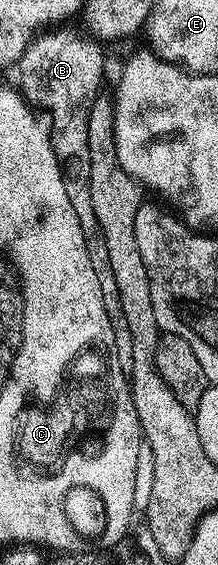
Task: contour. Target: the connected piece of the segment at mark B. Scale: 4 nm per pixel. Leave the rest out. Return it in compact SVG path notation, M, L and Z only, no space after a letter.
M56 28L51 32L41 33L24 49L18 63L18 71L20 70L18 90L33 107L41 106L48 113L52 147L60 165L62 180L66 184L66 196L70 196L70 204L78 215L84 238L88 242L92 267L98 276L102 300L106 304L106 312L114 328L116 347L121 359L128 360L132 357L130 327L126 324L126 312L122 312L122 300L118 300L118 284L114 284L114 272L110 269L106 240L98 228L98 216L94 216L94 204L90 201L88 121L94 100L102 94L100 81L104 78L104 54L100 51L102 46L99 41L88 36L82 38L74 31L64 29L68 28Z

